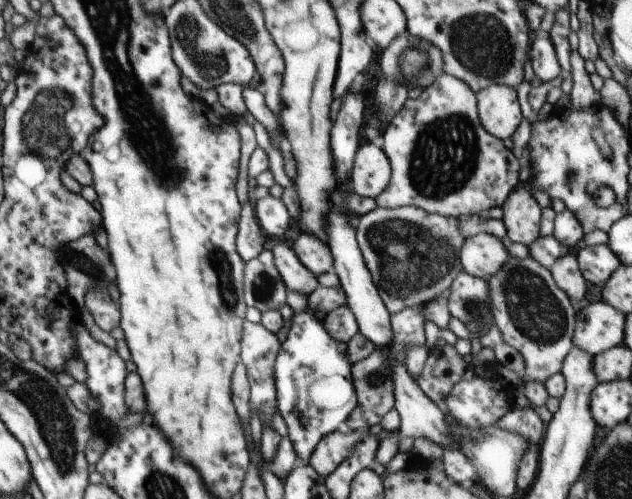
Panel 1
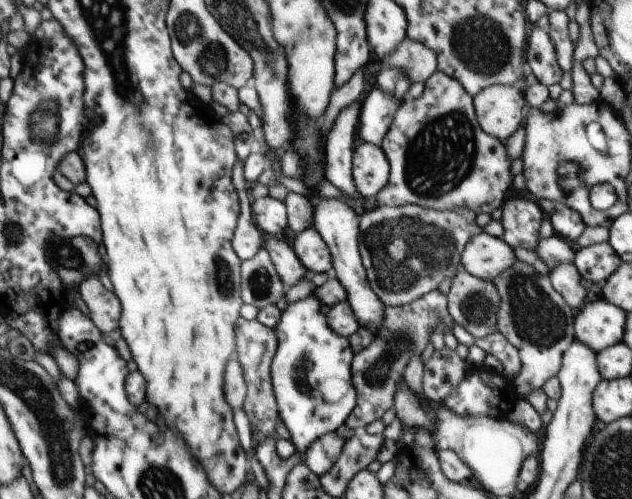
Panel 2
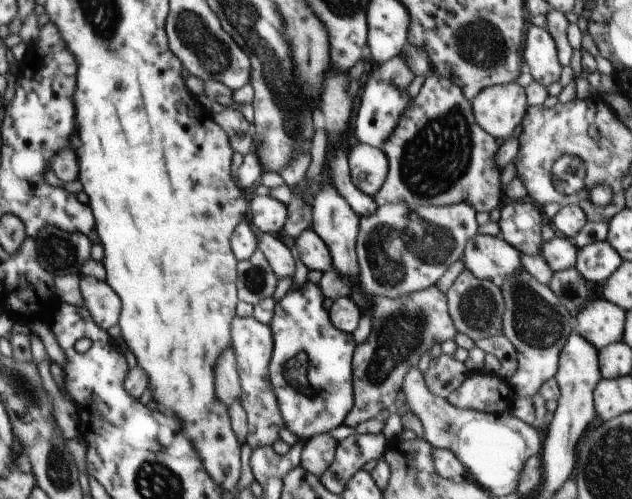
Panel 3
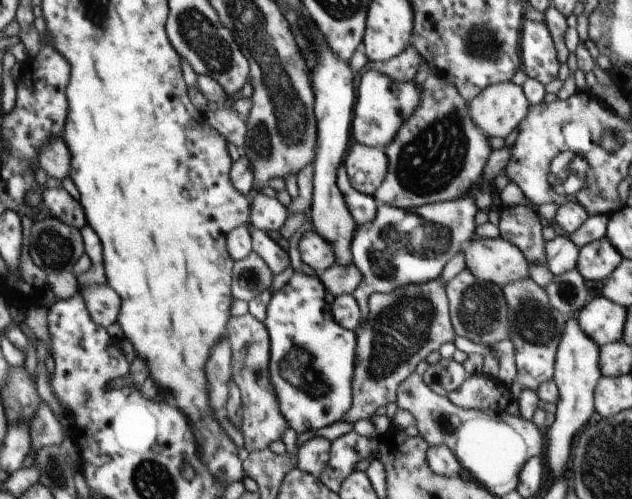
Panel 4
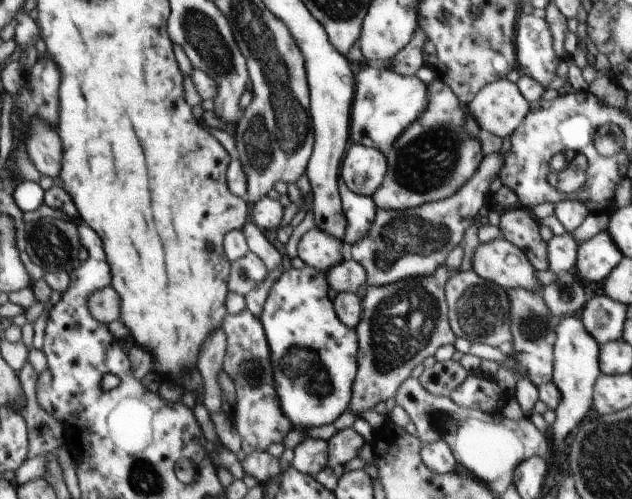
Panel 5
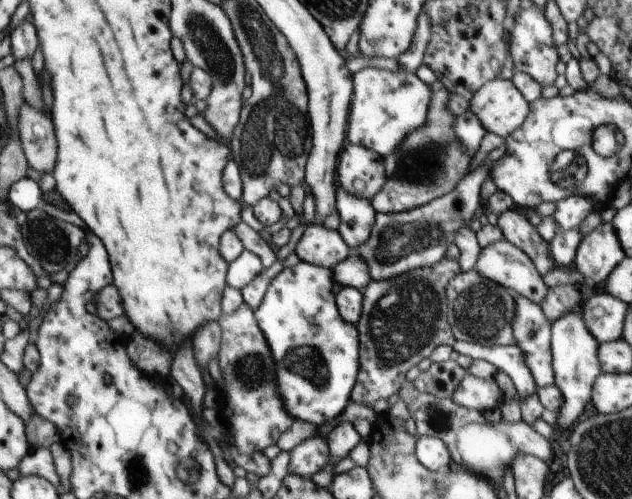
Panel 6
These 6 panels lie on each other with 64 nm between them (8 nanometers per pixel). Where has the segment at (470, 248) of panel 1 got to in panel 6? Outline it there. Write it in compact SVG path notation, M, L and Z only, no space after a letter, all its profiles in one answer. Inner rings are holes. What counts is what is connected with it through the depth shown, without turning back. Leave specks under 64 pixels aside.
M505 239L480 249L475 262L475 272L478 272L479 276L495 281L495 284L500 284L503 288L509 288L519 296L527 296L535 304L542 302L549 289L543 284L541 274L526 253Z

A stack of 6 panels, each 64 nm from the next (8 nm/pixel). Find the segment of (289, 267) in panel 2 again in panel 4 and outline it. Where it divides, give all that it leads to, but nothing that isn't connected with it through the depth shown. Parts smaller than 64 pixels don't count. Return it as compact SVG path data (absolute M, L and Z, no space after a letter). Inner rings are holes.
M249 227L251 251L262 258L272 274L279 274L289 265L287 251L273 241L265 232Z

